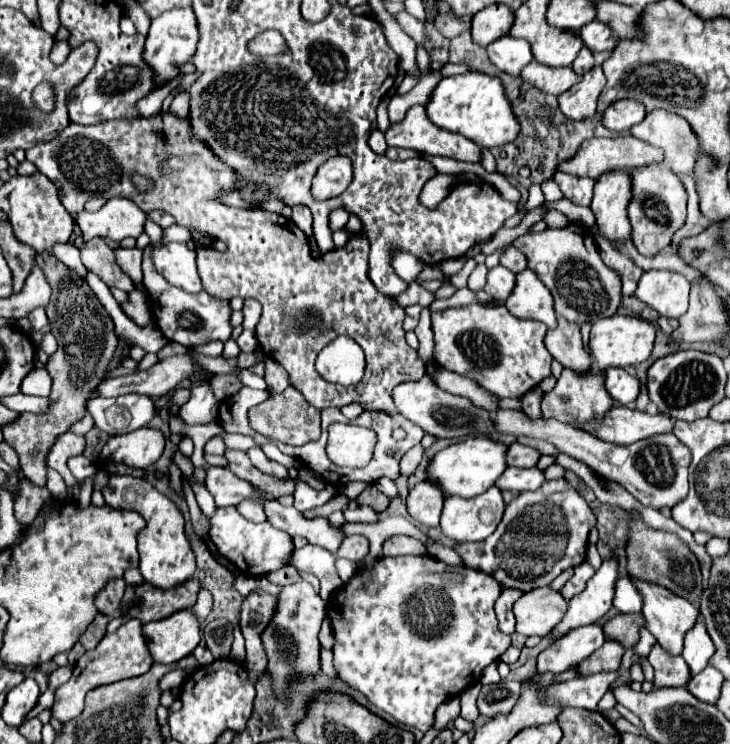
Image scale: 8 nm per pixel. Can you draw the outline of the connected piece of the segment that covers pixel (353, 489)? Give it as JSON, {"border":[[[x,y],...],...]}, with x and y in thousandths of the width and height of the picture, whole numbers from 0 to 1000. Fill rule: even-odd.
{"border":[[[478,648],[470,655],[467,663],[475,667],[479,672],[486,672],[499,656],[505,652],[508,652],[508,649]]]}

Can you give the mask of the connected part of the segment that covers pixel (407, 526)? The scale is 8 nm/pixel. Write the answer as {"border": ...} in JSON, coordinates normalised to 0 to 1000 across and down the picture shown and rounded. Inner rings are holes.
{"border":[[[534,694],[534,696],[526,696],[526,699],[512,703],[475,702],[468,710],[474,710],[474,718],[495,718],[507,726],[505,743],[497,753],[497,759],[503,763],[510,763],[518,755],[518,750],[523,750],[523,731],[534,720],[556,718],[556,720],[570,720],[578,728],[584,726],[584,718],[556,696],[537,696]]]}

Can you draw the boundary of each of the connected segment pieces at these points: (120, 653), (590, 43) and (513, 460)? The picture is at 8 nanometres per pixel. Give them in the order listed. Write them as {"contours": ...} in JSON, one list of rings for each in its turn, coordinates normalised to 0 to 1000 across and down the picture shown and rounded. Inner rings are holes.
{"contours":[[[[175,833],[170,836],[156,852],[145,852],[137,866],[129,874],[121,874],[101,895],[101,906],[99,911],[82,922],[74,933],[74,949],[71,949],[71,960],[82,968],[99,968],[104,965],[112,952],[115,952],[115,935],[118,930],[123,930],[132,922],[142,922],[142,919],[153,919],[170,911],[184,911],[184,909],[195,909],[197,903],[205,901],[208,895],[208,882],[205,874],[200,868],[200,858],[195,852],[195,836],[192,833]]],[[[814,27],[814,30],[808,30],[808,32],[803,32],[803,35],[797,35],[797,40],[795,40],[795,46],[797,46],[797,54],[800,54],[800,59],[816,73],[816,70],[838,70],[838,65],[844,65],[844,59],[847,59],[847,51],[838,46],[838,40],[830,35],[830,32],[825,32],[825,30],[819,30],[819,27]]],[[[704,594],[704,597],[696,602],[696,613],[693,613],[693,618],[696,618],[696,624],[699,624],[699,626],[729,629],[729,626],[734,626],[734,624],[737,624],[740,613],[742,613],[742,610],[740,610],[734,602]]]]}

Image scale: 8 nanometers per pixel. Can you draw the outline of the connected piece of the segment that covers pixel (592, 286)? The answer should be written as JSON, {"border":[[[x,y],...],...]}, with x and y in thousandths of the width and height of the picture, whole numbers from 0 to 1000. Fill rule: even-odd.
{"border":[[[781,298],[775,306],[748,306],[745,312],[723,312],[701,325],[721,347],[723,360],[748,382],[759,398],[759,417],[781,433],[800,435],[819,427],[841,425],[849,411],[849,368],[833,360],[819,336],[808,306]]]}

